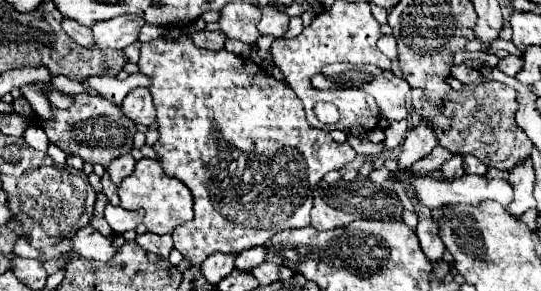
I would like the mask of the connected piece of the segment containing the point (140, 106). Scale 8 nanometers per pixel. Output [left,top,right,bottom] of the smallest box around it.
[121,87,155,125]

